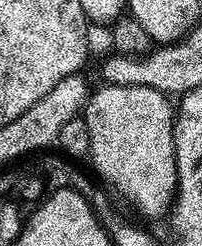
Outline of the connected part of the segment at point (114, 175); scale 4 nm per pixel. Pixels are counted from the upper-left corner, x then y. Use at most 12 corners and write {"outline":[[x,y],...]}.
{"outline":[[90,92],[89,162],[141,214],[179,186],[172,100]]}

